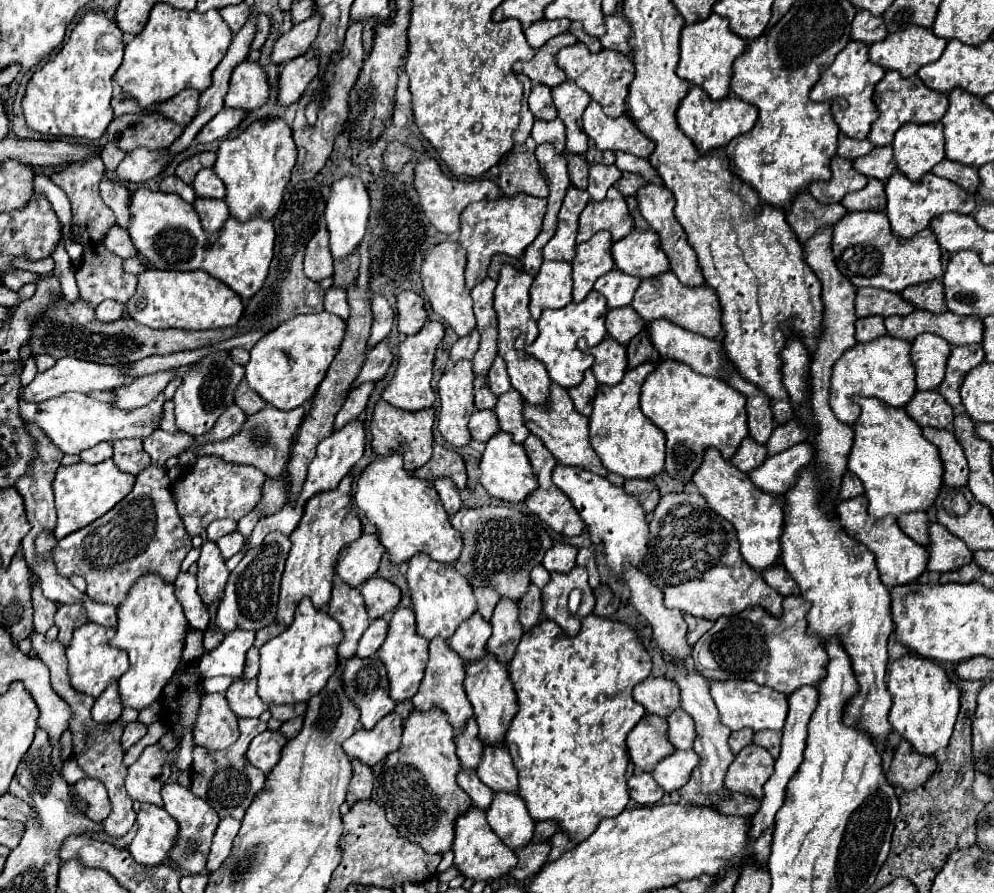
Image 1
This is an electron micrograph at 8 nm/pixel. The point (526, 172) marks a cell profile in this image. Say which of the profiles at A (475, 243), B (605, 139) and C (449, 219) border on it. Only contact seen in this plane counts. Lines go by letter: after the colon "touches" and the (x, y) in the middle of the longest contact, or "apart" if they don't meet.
A: touches (524, 194)
B: apart
C: touches (498, 187)

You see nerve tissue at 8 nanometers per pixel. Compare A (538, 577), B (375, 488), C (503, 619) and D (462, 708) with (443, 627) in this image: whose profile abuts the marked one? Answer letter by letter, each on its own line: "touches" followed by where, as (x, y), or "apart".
A: apart
B: touches (431, 558)
C: touches (493, 609)
D: touches (438, 637)

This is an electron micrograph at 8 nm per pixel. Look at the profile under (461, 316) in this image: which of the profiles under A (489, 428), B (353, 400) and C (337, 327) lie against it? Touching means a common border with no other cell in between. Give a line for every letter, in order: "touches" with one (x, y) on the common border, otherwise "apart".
A: apart
B: apart
C: apart

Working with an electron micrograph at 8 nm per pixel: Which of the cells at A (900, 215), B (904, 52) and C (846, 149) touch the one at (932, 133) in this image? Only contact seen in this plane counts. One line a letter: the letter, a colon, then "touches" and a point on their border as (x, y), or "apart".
A: touches (909, 177)
B: apart
C: apart

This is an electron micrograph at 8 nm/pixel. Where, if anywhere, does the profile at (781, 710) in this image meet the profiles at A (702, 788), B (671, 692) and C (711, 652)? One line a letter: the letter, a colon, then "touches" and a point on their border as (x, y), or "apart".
A: touches (717, 708)
B: apart
C: touches (754, 681)

